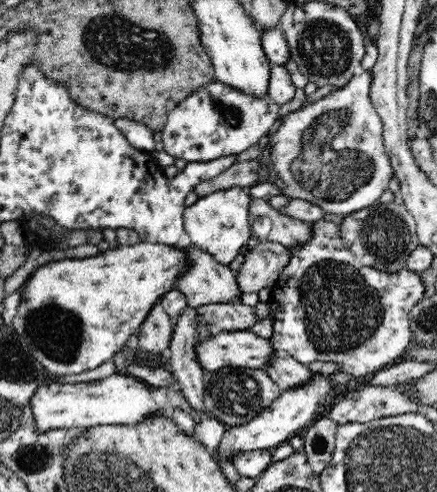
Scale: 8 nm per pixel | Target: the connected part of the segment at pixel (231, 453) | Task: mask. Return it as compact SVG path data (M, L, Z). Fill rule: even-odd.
M314 373L314 378L302 386L296 386L292 390L284 390L269 408L264 409L257 417L250 422L228 427L223 434L222 440L217 444L214 454L215 460L220 464L226 464L236 460L239 453L252 453L253 450L274 449L296 436L298 430L309 427L318 415L318 410L322 410L324 400L332 390L328 376Z

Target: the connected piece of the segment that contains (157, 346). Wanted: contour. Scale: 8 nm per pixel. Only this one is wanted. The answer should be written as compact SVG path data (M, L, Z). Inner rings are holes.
M158 301L138 330L140 350L143 350L147 356L164 352L170 346L172 332L174 332L173 322Z

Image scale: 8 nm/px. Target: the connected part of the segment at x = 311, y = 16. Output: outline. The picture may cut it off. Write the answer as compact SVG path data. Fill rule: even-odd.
M312 1L304 5L288 5L280 20L286 42L290 47L290 60L298 65L298 70L306 77L308 82L314 82L318 87L326 85L336 85L342 87L346 85L354 76L363 71L362 58L366 54L365 30L358 26L357 22L339 6L334 6L328 2Z

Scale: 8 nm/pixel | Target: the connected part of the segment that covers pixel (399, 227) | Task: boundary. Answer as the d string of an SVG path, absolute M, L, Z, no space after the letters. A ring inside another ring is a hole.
M402 202L376 203L342 218L339 224L341 239L363 266L386 273L398 273L407 269L410 254L421 245L417 224Z

